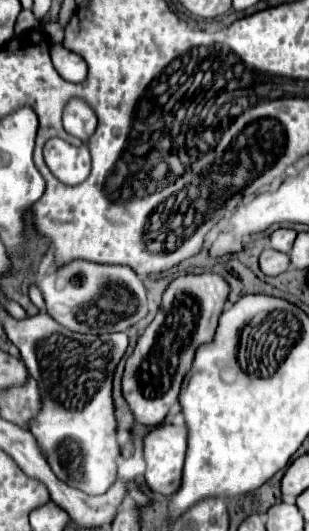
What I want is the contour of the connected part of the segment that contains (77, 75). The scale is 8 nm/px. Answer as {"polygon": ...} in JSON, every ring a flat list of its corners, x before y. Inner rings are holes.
{"polygon":[[52,42,52,62,64,80,84,82,88,76,88,66,86,66,84,58,80,54,66,50,62,44]]}

